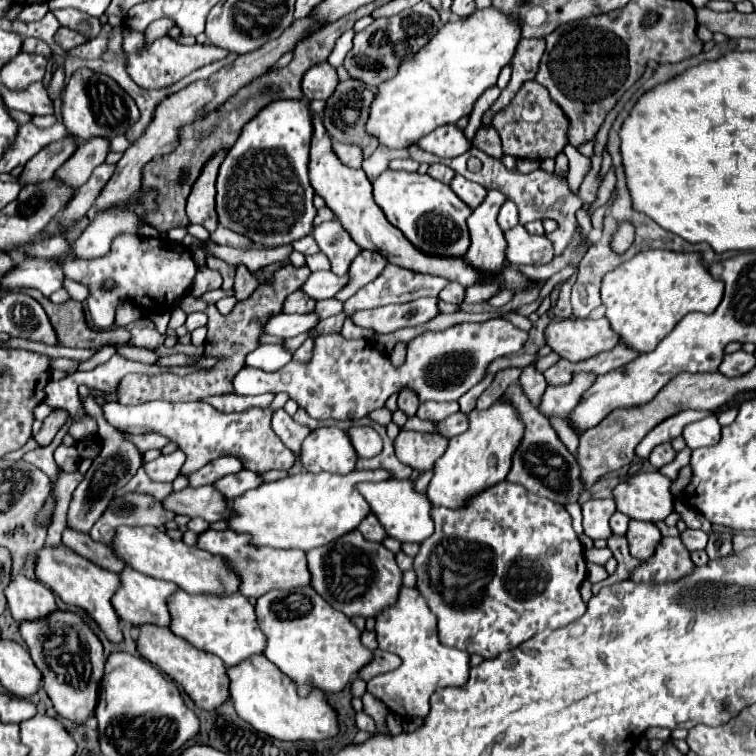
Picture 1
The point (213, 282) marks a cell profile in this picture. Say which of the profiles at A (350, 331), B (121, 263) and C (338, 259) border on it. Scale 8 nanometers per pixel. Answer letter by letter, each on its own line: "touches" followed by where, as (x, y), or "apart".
A: apart
B: touches (193, 279)
C: apart

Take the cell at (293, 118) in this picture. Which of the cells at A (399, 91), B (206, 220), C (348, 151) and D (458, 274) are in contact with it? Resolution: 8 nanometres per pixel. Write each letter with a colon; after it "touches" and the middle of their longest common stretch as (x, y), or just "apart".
A: apart
B: touches (216, 190)
C: apart
D: touches (309, 155)

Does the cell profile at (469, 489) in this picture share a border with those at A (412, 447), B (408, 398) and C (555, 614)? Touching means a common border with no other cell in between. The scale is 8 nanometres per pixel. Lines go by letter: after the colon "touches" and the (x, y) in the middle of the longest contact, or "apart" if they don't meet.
A: touches (441, 455)
B: apart
C: touches (470, 498)

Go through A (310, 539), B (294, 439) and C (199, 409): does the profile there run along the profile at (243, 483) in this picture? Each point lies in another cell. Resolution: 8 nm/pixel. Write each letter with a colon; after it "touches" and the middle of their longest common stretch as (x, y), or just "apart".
A: touches (245, 491)
B: apart
C: touches (251, 471)

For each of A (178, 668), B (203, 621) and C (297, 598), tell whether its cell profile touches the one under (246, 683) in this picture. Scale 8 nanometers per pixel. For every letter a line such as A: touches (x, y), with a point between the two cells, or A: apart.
A: touches (229, 683)
B: touches (246, 660)
C: touches (287, 676)

